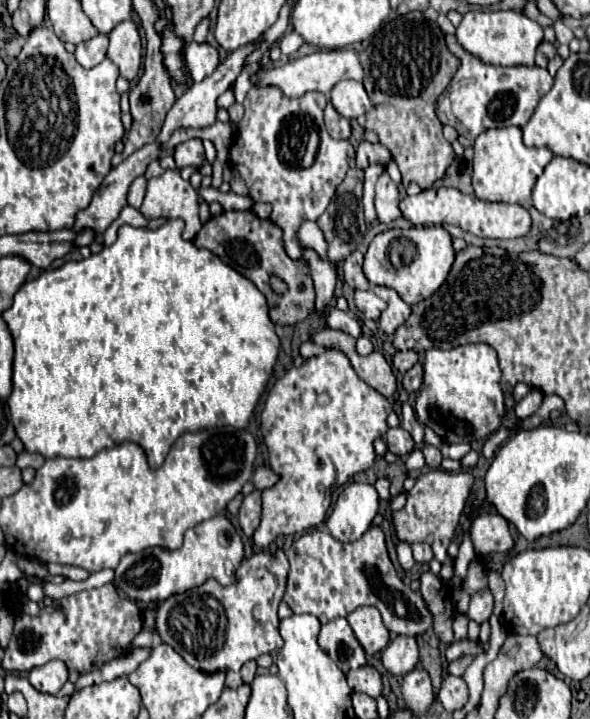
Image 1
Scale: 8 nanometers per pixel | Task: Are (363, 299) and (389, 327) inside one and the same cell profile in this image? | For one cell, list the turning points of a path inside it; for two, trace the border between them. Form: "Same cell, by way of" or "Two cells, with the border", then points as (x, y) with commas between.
Two cells, with the border (371, 288), (380, 299), (387, 303), (387, 307), (382, 311), (377, 322)

